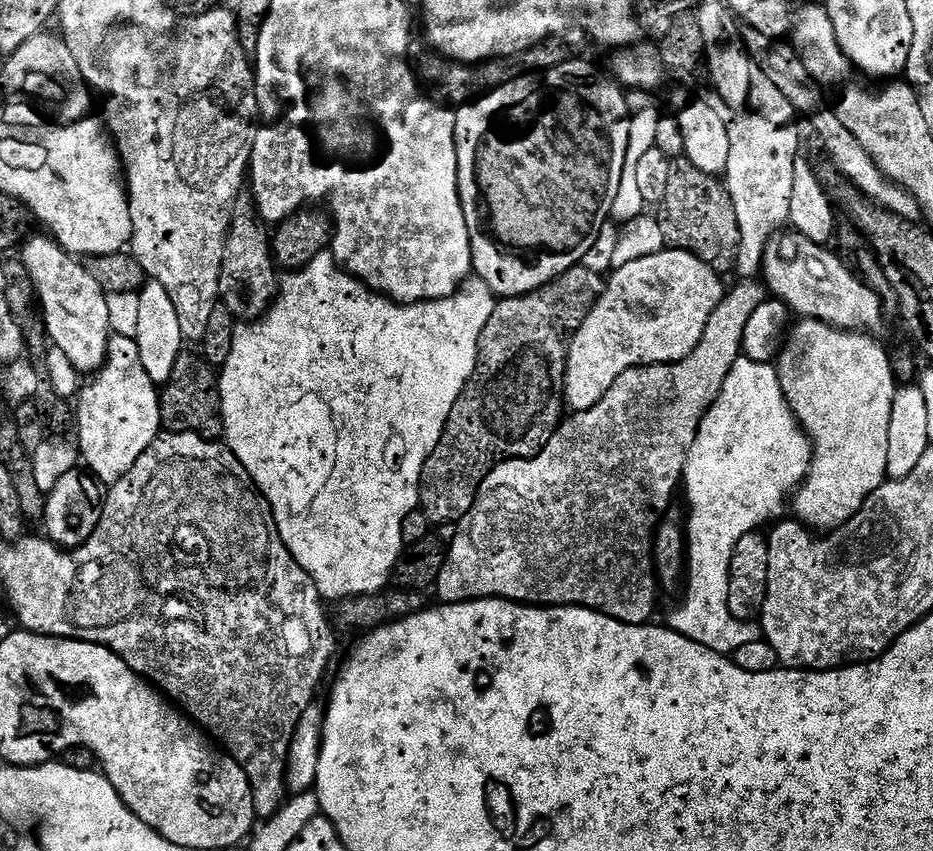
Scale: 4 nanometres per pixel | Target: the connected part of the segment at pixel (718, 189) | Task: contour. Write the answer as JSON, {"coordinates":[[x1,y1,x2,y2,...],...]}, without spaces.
{"coordinates":[[686,158,672,160,666,198,659,205,658,219,664,239,671,247,693,252,708,264,731,265,739,248,738,219,723,179,706,174]]}

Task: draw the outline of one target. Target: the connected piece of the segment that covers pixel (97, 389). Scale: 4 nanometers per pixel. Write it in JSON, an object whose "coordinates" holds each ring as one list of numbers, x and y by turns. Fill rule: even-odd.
{"coordinates":[[113,335,109,339,108,356,99,372,89,380,92,381,79,389,78,399,74,404,75,439,78,441,78,452,83,463,84,460,88,463,84,463,87,471,96,476,102,485,111,486,132,469,134,462,138,462,138,458,142,458,146,449,161,435,160,392,150,374,146,374,146,366,142,366,142,354,138,352,135,339,131,336]]}

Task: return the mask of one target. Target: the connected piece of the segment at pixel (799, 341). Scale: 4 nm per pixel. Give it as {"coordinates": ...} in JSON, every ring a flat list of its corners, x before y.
{"coordinates":[[809,318,799,323,787,333,774,364,782,394,812,441,812,464,808,476,794,493,794,516,813,530,831,530,847,522,888,476,886,445,890,442,890,406,894,404,898,381,892,372,892,356,876,341,875,335,841,330]]}

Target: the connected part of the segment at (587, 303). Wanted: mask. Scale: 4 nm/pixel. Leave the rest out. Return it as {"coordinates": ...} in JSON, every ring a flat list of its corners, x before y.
{"coordinates":[[584,266,571,268,569,272,564,272,556,280,551,280,549,284,544,284,540,288,534,289,532,292,525,293,524,296,510,296,501,299,497,303,494,314,490,314,490,322,486,322,486,330,482,330,480,335,480,352,476,359,476,369,472,377,469,378,468,384,465,385,460,397,454,402,454,408,450,410,448,418,448,436,444,436,444,444,440,444,440,452,436,452,436,456,432,456,432,460,428,461,428,468,422,466,422,474,420,475,420,503,419,507,428,515,428,519,433,525,444,524,447,520,451,522,459,521,464,516,474,502,476,492,480,489,480,483,487,476,491,468,495,468,505,458,527,458,540,451,544,444,552,437,552,433,556,431,561,423,560,408,562,409,562,385,564,383,564,367,568,365,568,346,573,334,580,329,581,322,586,318,586,314,590,311,596,302,598,295,598,284,596,288,596,276,592,272,587,272]]}

